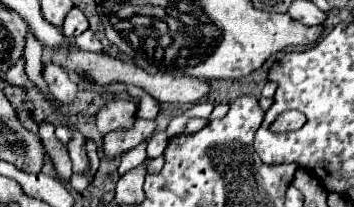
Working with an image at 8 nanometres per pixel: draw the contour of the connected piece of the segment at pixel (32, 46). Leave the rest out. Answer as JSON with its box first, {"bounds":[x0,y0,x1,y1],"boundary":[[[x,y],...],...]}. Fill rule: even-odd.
{"bounds":[25,35,49,95],"boundary":[[[27,35],[27,45],[25,45],[25,71],[29,75],[29,79],[43,91],[49,95],[47,87],[45,87],[45,81],[41,79],[41,69],[43,69],[43,45],[33,37],[33,35]]]}

